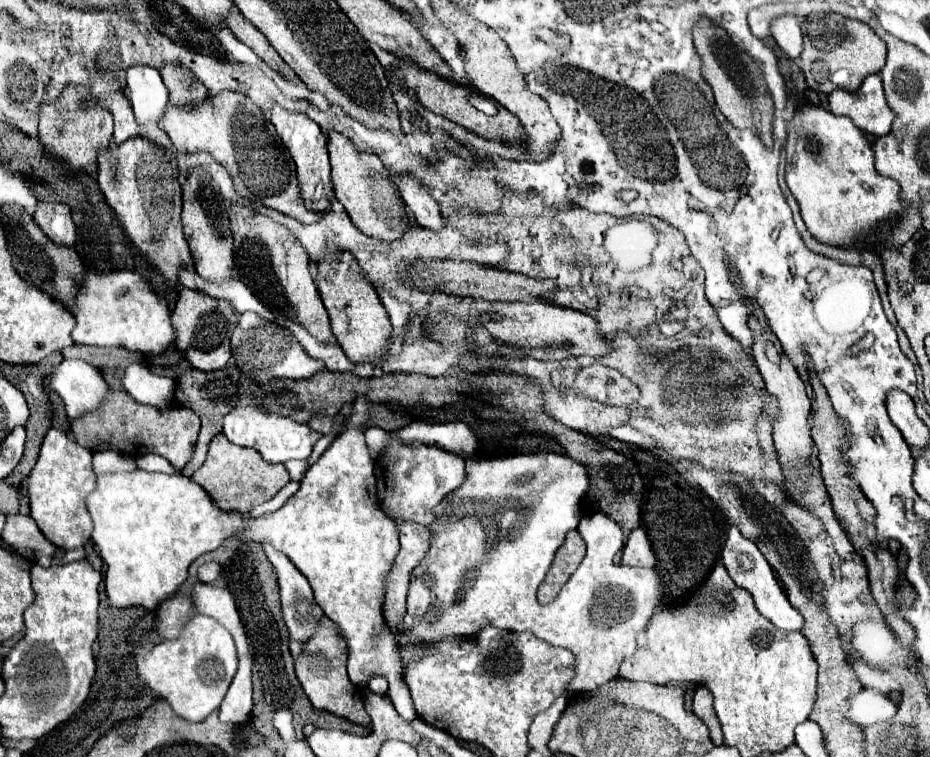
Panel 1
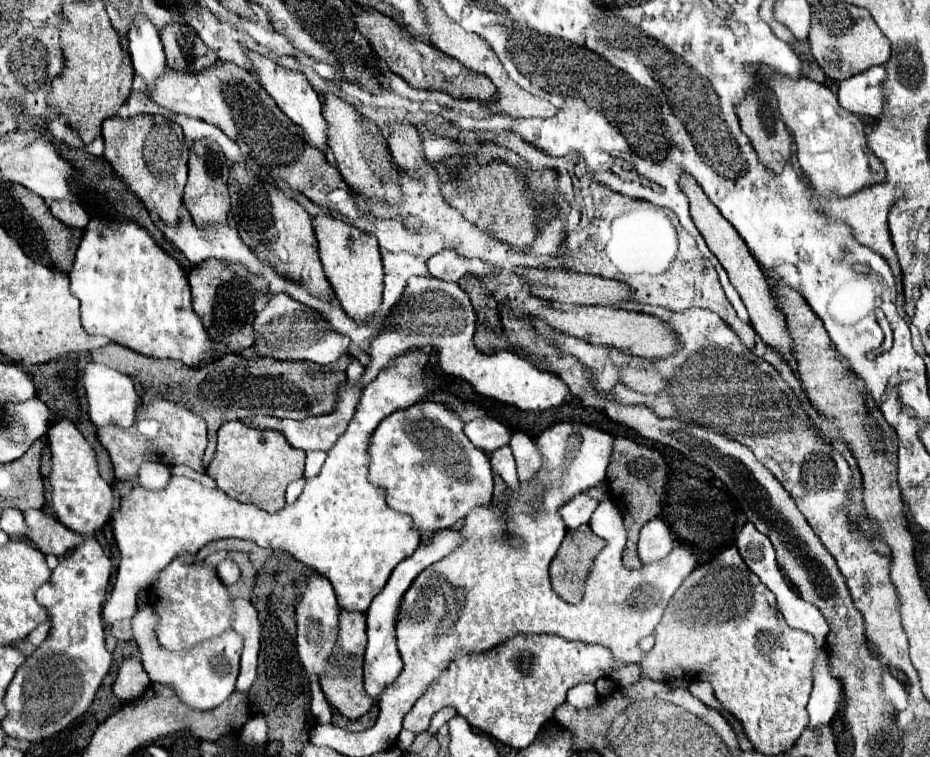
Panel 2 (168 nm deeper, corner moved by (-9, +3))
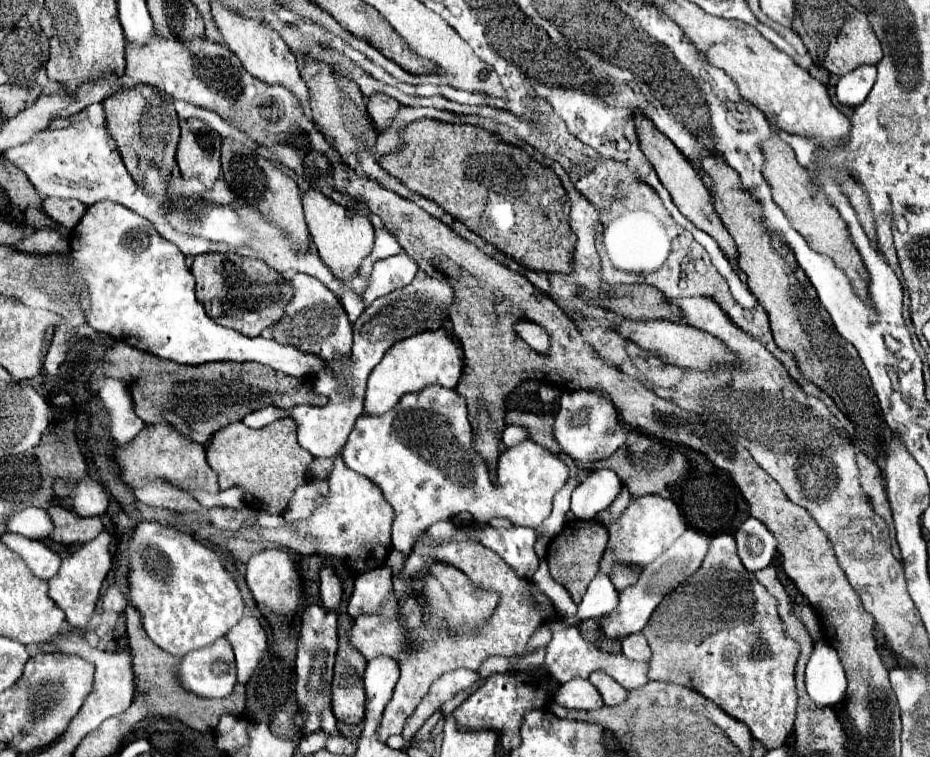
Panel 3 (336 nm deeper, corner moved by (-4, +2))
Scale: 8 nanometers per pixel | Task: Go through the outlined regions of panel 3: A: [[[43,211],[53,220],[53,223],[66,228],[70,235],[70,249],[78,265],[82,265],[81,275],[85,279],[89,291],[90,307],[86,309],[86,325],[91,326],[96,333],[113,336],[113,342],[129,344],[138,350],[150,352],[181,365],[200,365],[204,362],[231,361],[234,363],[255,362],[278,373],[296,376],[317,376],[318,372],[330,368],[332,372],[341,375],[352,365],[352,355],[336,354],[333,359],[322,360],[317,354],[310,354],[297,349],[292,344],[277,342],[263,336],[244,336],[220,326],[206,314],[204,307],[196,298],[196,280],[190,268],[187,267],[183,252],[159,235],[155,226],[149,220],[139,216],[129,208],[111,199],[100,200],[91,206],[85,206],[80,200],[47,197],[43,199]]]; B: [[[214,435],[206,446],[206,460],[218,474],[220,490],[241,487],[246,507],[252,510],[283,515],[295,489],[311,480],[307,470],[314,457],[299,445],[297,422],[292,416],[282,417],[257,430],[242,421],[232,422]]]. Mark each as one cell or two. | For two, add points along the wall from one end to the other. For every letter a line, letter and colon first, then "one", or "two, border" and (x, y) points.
A: two, border (87, 207), (79, 220), (70, 233)
B: one

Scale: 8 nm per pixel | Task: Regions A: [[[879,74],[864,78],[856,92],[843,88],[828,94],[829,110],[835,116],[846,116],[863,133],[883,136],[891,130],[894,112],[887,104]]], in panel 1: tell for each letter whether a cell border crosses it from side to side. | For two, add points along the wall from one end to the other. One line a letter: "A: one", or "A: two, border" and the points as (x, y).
A: one

